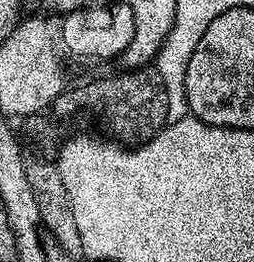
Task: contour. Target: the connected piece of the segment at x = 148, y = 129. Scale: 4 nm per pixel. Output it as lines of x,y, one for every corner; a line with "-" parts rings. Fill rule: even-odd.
151,67
122,72
115,73
112,77
99,77
96,81
87,81
76,89
64,89
62,95
55,100
54,116
58,118
57,116
71,117
74,113
96,113
116,133
112,134
120,142
150,141
168,124
169,99
165,95
165,83
161,83
161,75

